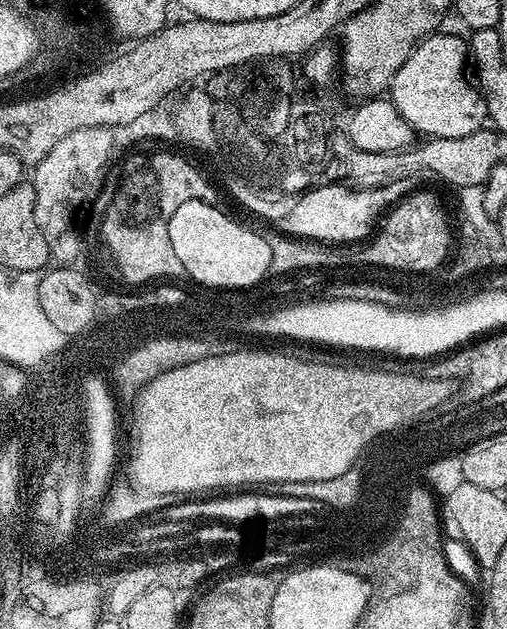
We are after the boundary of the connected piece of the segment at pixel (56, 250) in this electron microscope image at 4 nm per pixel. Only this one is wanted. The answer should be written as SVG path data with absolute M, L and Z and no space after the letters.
M96 126L95 128L83 128L79 132L71 132L47 156L43 156L41 162L36 163L31 181L35 188L35 216L43 236L49 241L49 257L57 264L73 264L81 254L81 234L73 227L73 221L77 218L77 209L84 204L88 198L97 194L97 189L102 189L107 178L107 171L113 157L113 134L114 131L107 126Z

